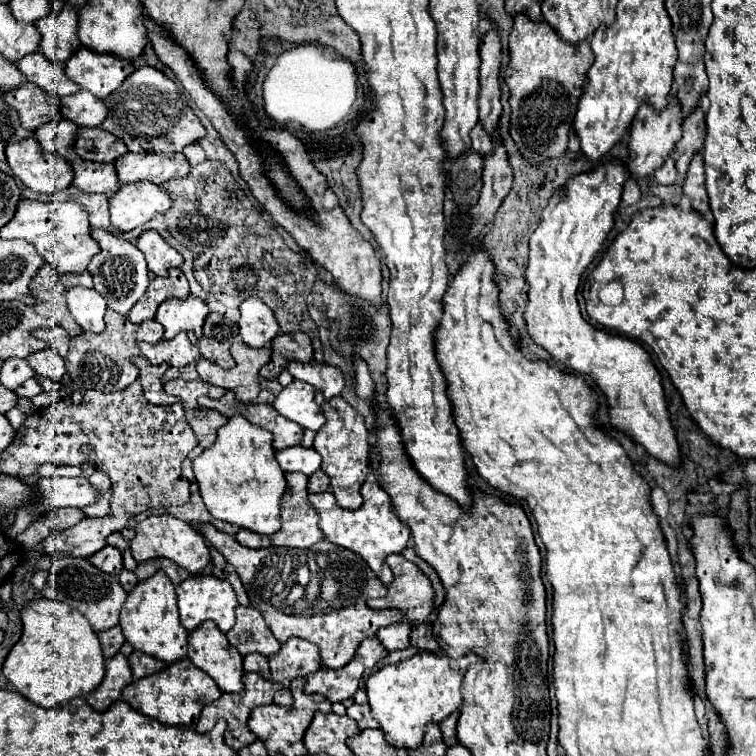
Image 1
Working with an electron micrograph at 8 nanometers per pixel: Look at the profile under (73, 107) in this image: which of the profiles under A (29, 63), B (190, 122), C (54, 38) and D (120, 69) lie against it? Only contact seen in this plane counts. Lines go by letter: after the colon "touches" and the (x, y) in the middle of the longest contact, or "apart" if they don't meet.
A: touches (70, 94)
B: touches (107, 111)
C: apart
D: touches (92, 93)

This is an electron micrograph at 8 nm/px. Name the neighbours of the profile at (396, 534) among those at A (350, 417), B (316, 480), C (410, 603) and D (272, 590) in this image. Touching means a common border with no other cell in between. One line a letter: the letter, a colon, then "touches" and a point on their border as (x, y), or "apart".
A: touches (343, 507)
B: touches (319, 492)
C: touches (391, 554)
D: touches (355, 552)

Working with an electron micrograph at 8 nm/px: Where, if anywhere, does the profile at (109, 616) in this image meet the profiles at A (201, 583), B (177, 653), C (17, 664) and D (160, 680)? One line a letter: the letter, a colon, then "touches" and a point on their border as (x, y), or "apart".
A: apart
B: touches (121, 607)
C: touches (74, 609)
D: apart

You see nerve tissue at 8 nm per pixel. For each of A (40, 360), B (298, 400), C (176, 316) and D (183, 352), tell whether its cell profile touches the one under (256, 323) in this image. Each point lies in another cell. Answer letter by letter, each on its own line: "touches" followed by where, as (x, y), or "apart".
A: apart
B: apart
C: apart
D: apart

